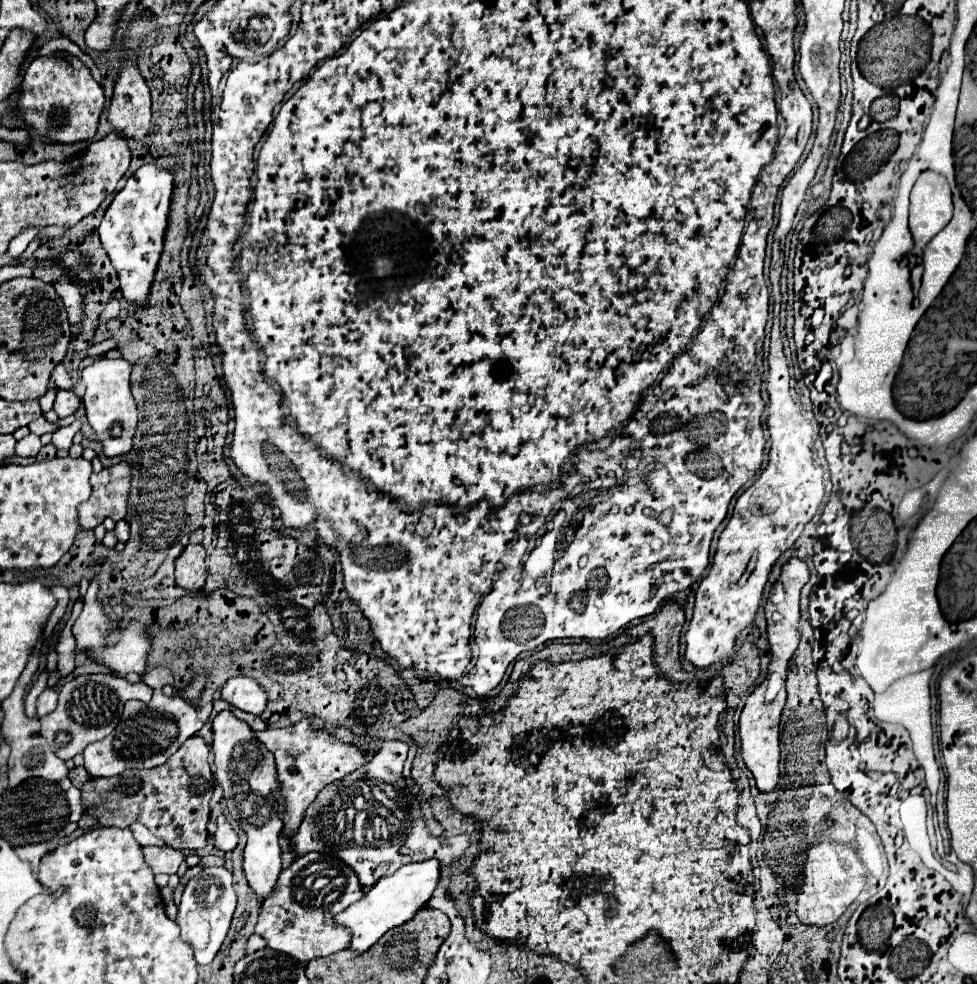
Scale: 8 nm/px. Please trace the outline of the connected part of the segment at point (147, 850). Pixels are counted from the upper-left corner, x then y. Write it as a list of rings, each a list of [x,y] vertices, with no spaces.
[[[170,846],[143,847],[144,860],[154,872],[162,874],[176,874],[180,864],[186,860],[186,854],[180,850],[174,850]]]

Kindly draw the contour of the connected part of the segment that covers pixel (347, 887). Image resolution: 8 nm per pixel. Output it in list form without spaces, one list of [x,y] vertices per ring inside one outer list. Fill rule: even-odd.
[[[308,852],[298,856],[280,872],[276,892],[262,902],[256,934],[268,940],[268,948],[310,962],[320,956],[346,950],[352,932],[334,922],[334,916],[364,896],[364,888],[356,872],[338,856],[328,852]]]

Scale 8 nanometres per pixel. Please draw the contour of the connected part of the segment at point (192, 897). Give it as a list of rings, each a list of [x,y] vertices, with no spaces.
[[[204,868],[186,884],[182,902],[178,906],[176,924],[182,930],[182,940],[194,948],[198,964],[210,964],[218,954],[230,928],[234,908],[236,908],[236,892],[232,888],[232,872],[228,872],[226,868]]]

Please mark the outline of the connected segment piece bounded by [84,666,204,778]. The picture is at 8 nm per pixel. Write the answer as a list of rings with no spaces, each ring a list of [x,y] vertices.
[[[158,666],[142,675],[142,681],[153,690],[152,700],[148,704],[138,700],[128,700],[122,712],[122,720],[116,730],[100,742],[92,742],[84,750],[84,768],[92,778],[98,776],[118,776],[128,768],[156,768],[164,764],[190,736],[198,734],[204,726],[198,718],[194,706],[184,702],[178,694],[166,696],[162,688],[174,686],[174,676],[168,668]]]

